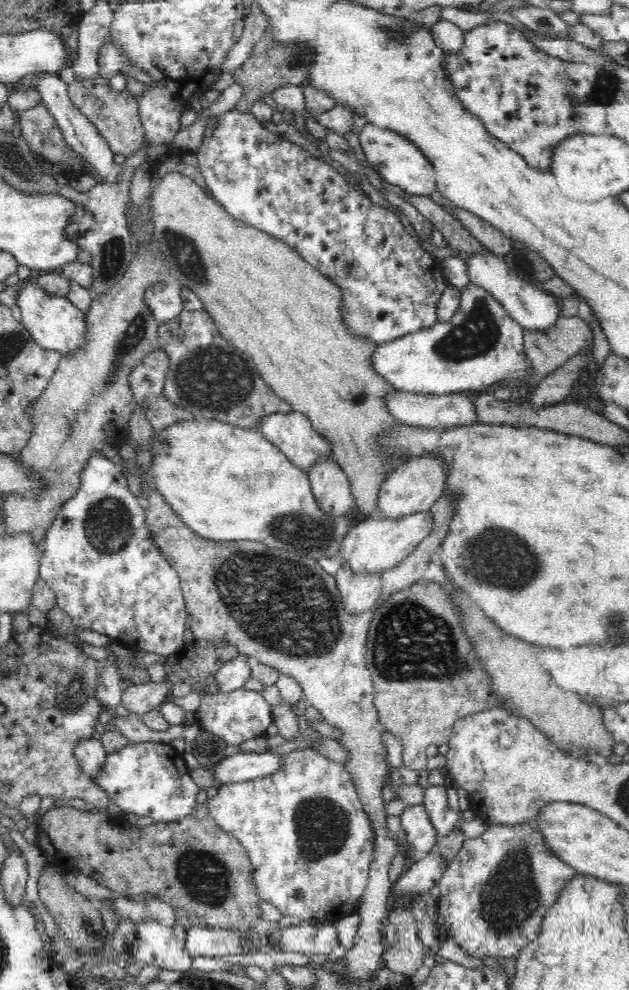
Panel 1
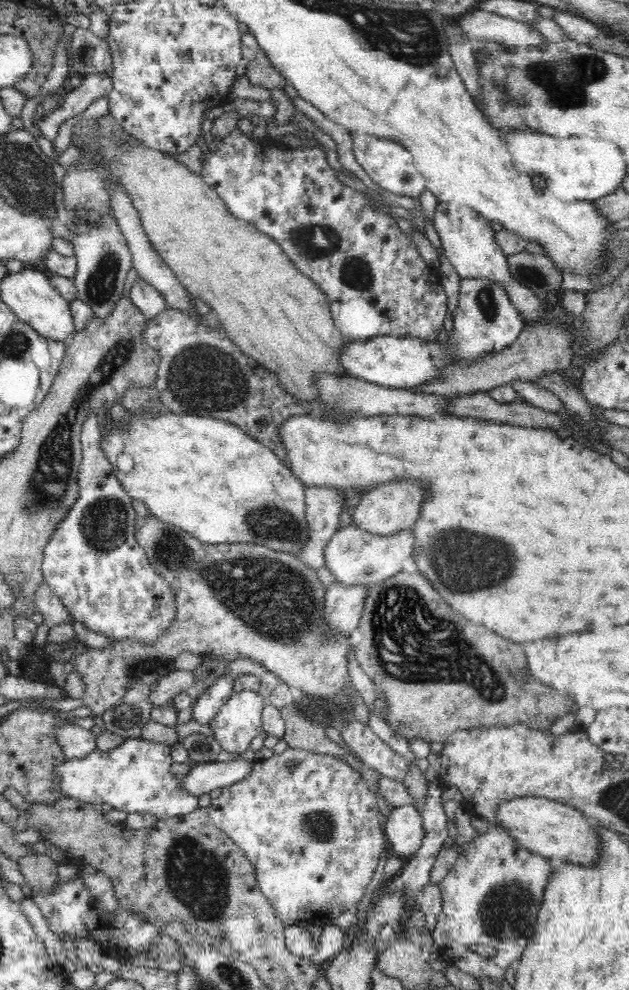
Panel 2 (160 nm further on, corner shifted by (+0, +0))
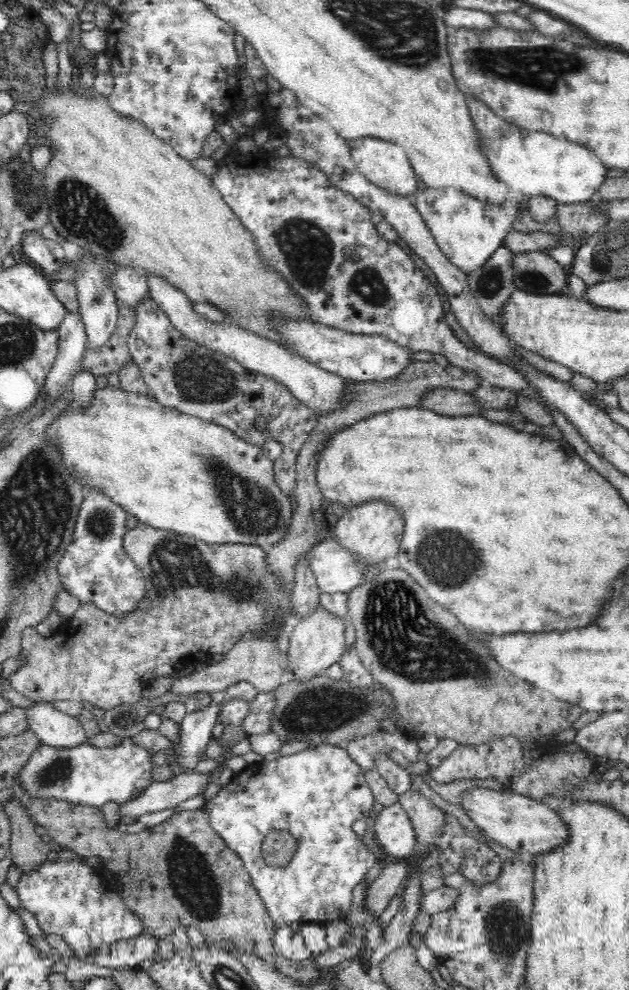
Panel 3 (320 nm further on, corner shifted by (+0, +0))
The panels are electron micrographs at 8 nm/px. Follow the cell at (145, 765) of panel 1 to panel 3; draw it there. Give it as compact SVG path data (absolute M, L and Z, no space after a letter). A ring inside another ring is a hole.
M126 737L118 748L95 748L89 743L71 748L41 744L19 774L24 799L46 798L102 808L108 802L122 805L152 781L152 753Z

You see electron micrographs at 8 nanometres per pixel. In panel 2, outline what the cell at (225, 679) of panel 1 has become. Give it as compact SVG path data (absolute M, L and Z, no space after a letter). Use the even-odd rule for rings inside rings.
M220 677L208 690L193 704L191 718L204 726L211 726L218 711L231 697L234 688L234 679Z

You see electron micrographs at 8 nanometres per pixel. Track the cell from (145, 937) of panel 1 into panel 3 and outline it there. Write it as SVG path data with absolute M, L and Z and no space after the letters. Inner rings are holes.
M74 856L44 860L39 868L24 871L15 891L20 906L37 920L44 934L57 934L75 952L78 960L98 951L103 944L125 941L142 935L142 923L125 905L118 893L101 888L98 868L86 863L86 857Z

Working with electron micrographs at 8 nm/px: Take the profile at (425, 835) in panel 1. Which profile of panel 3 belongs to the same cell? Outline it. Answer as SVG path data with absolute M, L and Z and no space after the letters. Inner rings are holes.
M399 803L384 807L379 814L372 815L369 821L374 828L375 840L389 856L389 860L405 858L412 854L416 833Z

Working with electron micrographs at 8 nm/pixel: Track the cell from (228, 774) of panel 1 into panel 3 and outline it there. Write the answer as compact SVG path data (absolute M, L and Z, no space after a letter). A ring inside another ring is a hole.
M180 774L170 781L153 782L141 792L119 805L120 821L125 817L134 820L160 810L176 807L189 798L205 792L210 783L206 774Z

